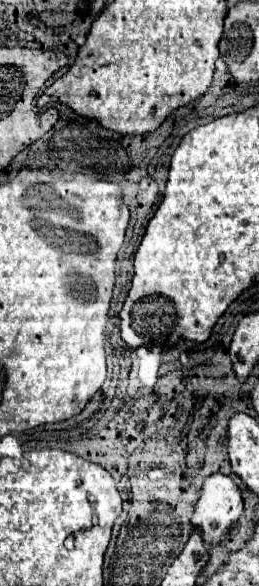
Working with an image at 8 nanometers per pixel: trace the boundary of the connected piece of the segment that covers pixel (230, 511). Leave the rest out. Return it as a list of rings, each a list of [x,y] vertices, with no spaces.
[[[213,474],[207,476],[199,500],[193,508],[191,524],[203,536],[205,542],[217,544],[229,532],[229,528],[239,520],[243,512],[241,490],[231,476]]]

